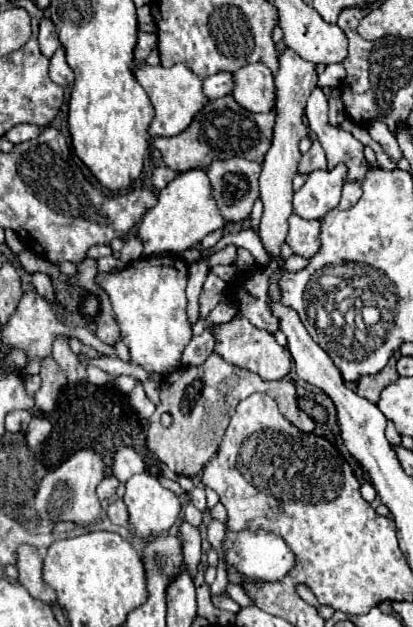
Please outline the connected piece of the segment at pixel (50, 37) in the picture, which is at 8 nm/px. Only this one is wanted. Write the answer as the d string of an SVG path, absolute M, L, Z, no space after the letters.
M43 16L41 24L39 24L39 46L41 46L43 56L47 56L47 58L51 58L55 54L55 50L61 46L59 36L57 36L57 28L55 28L53 20L47 16Z

